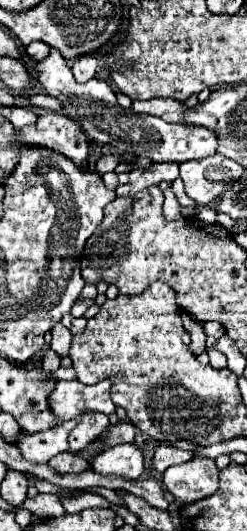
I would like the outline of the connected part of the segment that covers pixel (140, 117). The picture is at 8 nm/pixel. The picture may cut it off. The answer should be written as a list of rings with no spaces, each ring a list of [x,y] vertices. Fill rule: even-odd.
[[[50,50],[48,58],[38,64],[38,82],[44,90],[58,98],[64,106],[62,114],[74,118],[78,126],[86,132],[86,136],[98,144],[110,144],[122,152],[132,152],[138,156],[146,156],[152,162],[174,162],[182,164],[186,160],[200,160],[212,156],[216,152],[216,136],[212,130],[200,126],[184,126],[184,124],[170,124],[158,116],[150,114],[134,114],[130,108],[122,108],[116,102],[116,92],[98,78],[92,78],[84,84],[78,84],[72,76],[66,58],[58,50]]]

